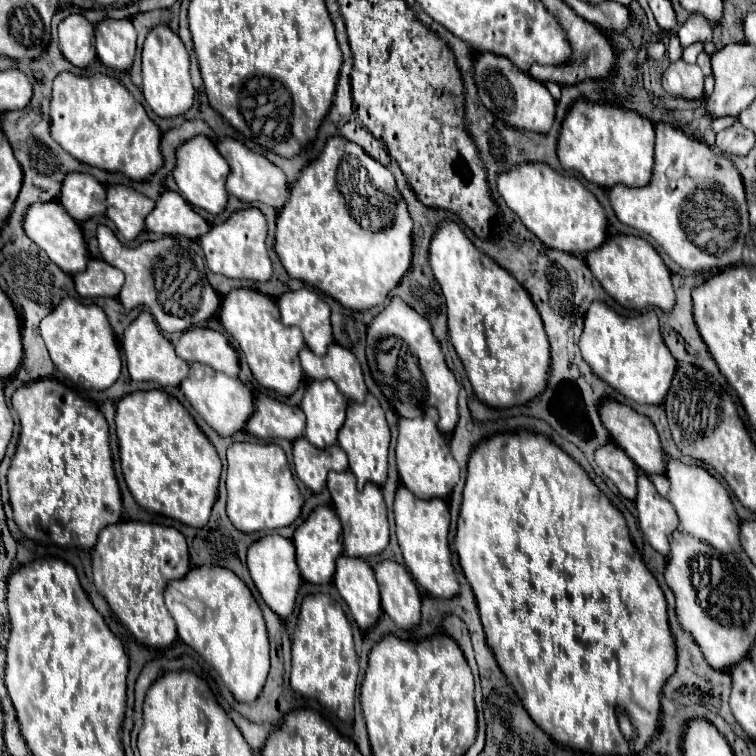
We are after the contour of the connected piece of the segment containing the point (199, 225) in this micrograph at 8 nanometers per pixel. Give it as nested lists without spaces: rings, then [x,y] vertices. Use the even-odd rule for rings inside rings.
[[[172,190],[160,194],[154,210],[146,216],[146,228],[156,234],[180,234],[192,240],[210,230],[208,222],[194,212],[178,192]]]

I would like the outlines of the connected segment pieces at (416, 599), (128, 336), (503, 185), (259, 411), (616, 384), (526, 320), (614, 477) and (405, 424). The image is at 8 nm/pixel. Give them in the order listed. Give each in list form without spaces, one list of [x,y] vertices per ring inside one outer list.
[[[382,560],[374,566],[382,594],[382,610],[404,630],[420,622],[420,592],[408,570],[394,562]]]
[[[140,312],[138,318],[124,330],[122,348],[126,354],[126,366],[136,382],[156,382],[160,386],[180,386],[184,376],[188,376],[188,364],[180,360],[170,344],[156,326],[150,312]]]
[[[522,162],[498,174],[498,192],[508,208],[524,222],[524,226],[544,244],[556,250],[584,254],[598,248],[606,240],[606,214],[592,192],[578,178],[560,176],[546,164]]]
[[[256,394],[254,414],[246,422],[246,432],[264,440],[296,440],[304,432],[304,412],[268,394]]]
[[[592,302],[584,318],[580,350],[592,372],[606,380],[626,398],[638,404],[662,404],[676,372],[676,360],[668,352],[660,334],[658,316],[654,310],[636,317],[624,317],[608,308],[604,302]]]
[[[444,220],[434,232],[430,244],[430,268],[446,298],[450,342],[464,364],[466,376],[478,400],[492,408],[508,408],[526,404],[532,400],[532,396],[538,396],[540,388],[544,388],[544,380],[548,380],[548,338],[536,306],[532,304],[528,292],[524,292],[524,288],[518,284],[518,280],[510,276],[502,266],[498,266],[490,256],[480,254],[454,220]]]
[[[608,442],[596,450],[596,464],[610,478],[624,498],[636,498],[636,464],[624,454],[620,446]]]
[[[432,408],[432,418],[418,416],[414,420],[398,420],[398,442],[396,442],[396,466],[402,484],[416,496],[428,498],[448,498],[458,482],[460,468],[448,450],[446,438],[436,428],[438,412]]]

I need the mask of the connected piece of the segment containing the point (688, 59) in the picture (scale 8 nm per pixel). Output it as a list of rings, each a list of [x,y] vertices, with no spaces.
[[[697,42],[694,43],[682,51],[682,60],[688,64],[695,64],[697,61],[698,55],[703,51],[703,43]]]

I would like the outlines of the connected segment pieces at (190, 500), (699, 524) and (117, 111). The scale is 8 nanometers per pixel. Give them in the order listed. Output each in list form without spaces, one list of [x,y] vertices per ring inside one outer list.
[[[160,390],[134,392],[120,398],[116,406],[116,434],[118,434],[118,444],[120,444],[122,474],[134,500],[144,510],[170,516],[194,528],[204,526],[216,502],[216,488],[218,488],[222,464],[214,446],[202,434],[202,430],[198,428],[194,418],[188,414],[188,410],[174,396],[166,392],[160,392]]]
[[[670,456],[666,458],[666,476],[670,480],[668,500],[672,502],[678,514],[682,532],[712,544],[716,550],[724,554],[728,554],[734,546],[738,546],[740,520],[734,512],[728,490],[722,486],[720,480],[716,480],[702,464],[682,464],[680,460],[674,460]]]
[[[62,72],[56,76],[50,102],[50,132],[76,160],[108,172],[122,172],[132,180],[146,180],[162,166],[160,128],[148,118],[132,92],[106,74],[78,76]]]

